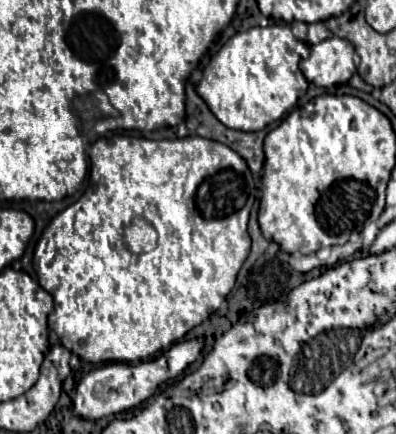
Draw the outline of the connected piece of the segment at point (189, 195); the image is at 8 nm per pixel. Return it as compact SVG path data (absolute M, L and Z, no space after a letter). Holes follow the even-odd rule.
M106 134L106 136L98 138L90 146L90 178L88 178L86 192L80 196L78 202L74 202L72 206L62 210L48 224L48 228L44 230L44 234L38 240L36 250L34 250L34 268L36 268L38 284L44 290L48 290L54 300L54 310L48 314L50 330L54 330L60 336L60 342L64 348L68 348L70 352L78 354L82 360L92 362L92 364L104 364L104 362L138 364L138 362L158 356L160 352L166 352L188 330L202 324L214 310L218 310L218 306L230 294L230 290L236 282L236 274L242 268L242 264L250 252L250 238L246 232L248 220L242 216L244 214L242 210L248 204L248 218L250 218L254 200L256 200L256 182L252 178L252 172L250 172L246 160L226 144L220 144L220 142L214 142L208 138L200 138L200 136L186 136L186 138L176 138L176 140L146 140L146 138L124 136L124 134ZM134 218L144 218L158 232L158 242L156 242L154 250L140 252L140 254L134 254L128 250L128 246L124 242L124 228L126 228L128 220L134 220ZM80 340L84 340L86 346L80 346L78 344Z

